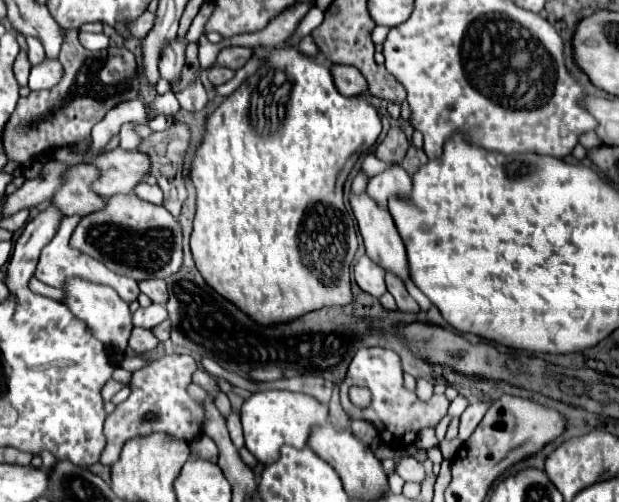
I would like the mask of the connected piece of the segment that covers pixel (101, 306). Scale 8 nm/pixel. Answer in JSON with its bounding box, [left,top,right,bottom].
[61,277,133,353]

